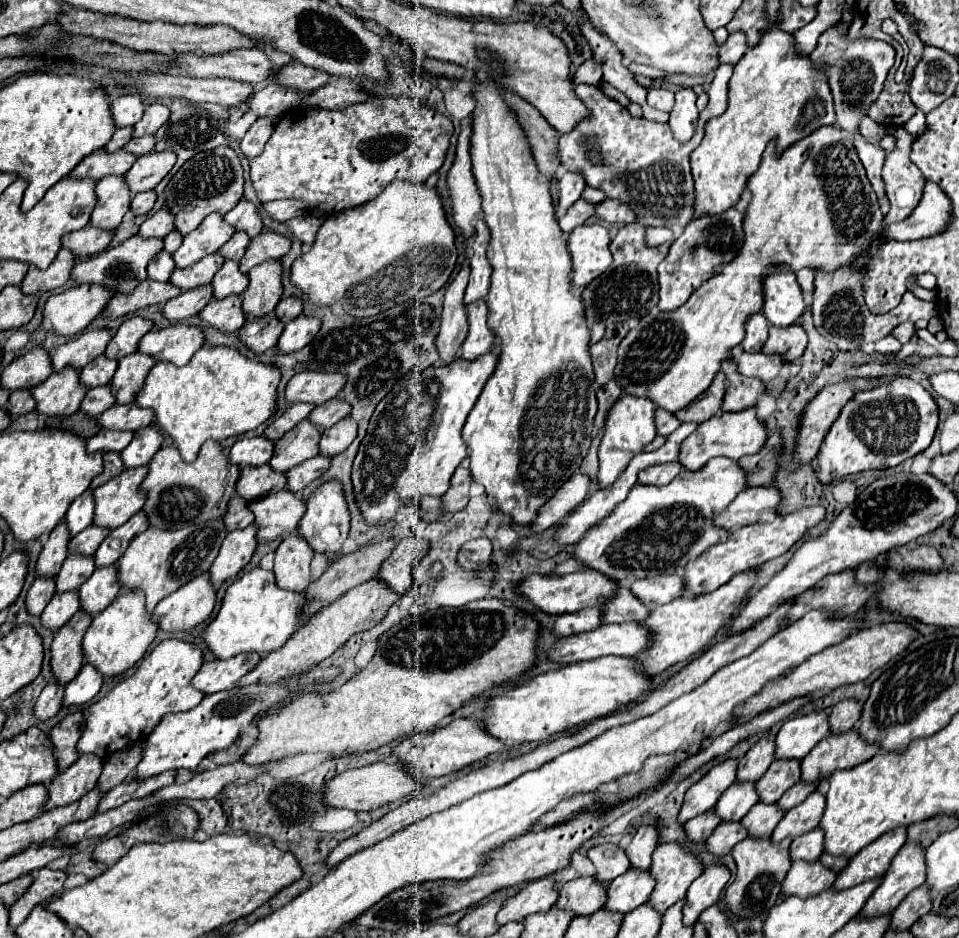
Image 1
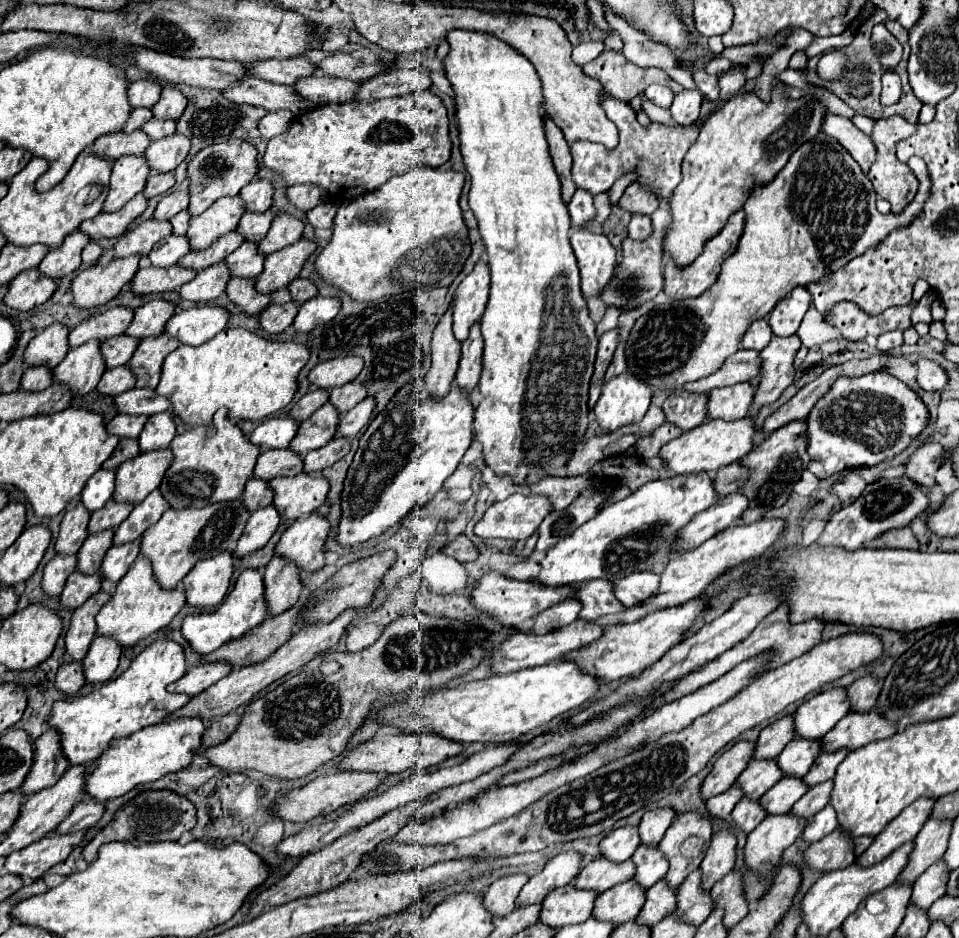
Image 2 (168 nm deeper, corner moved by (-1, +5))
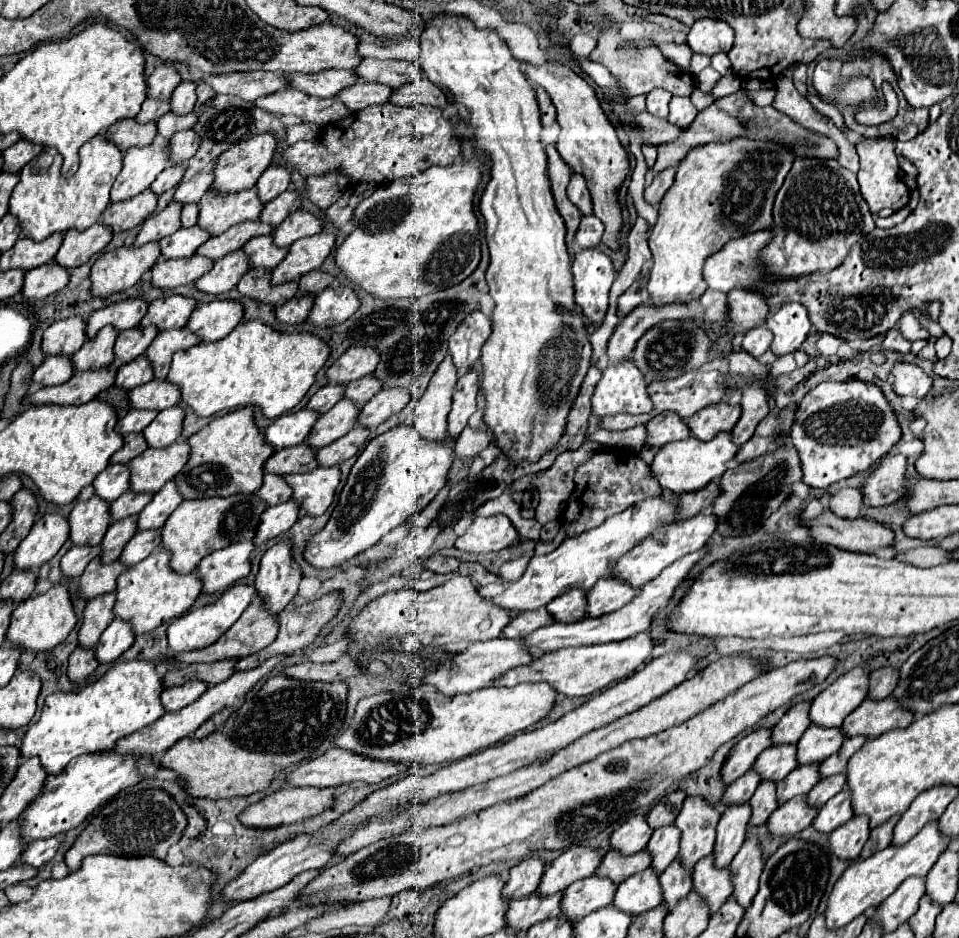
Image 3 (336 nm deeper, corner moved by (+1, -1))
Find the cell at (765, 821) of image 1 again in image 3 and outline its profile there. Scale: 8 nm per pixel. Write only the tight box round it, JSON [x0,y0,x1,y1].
[776,764,820,804]

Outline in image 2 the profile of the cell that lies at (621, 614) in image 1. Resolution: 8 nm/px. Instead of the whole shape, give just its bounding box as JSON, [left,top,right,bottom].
[572,580,626,620]

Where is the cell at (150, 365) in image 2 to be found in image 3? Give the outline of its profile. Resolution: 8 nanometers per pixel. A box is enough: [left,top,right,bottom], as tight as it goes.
[146,328,198,380]

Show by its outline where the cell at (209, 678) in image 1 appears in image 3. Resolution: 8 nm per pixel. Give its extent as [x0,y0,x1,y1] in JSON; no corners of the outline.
[160,680,208,712]

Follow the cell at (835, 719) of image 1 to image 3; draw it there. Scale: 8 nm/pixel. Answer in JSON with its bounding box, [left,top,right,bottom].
[868,668,898,700]

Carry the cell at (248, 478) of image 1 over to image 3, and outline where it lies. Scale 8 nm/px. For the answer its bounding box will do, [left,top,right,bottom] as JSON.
[264,444,316,474]

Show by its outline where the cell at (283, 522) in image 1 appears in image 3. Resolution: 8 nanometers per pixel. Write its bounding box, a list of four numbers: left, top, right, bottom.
[286,468,340,516]

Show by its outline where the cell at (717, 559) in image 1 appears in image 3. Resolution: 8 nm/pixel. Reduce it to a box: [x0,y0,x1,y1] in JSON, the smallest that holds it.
[526,546,708,656]

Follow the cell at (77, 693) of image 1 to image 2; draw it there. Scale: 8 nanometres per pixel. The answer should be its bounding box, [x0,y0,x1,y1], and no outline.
[84,636,122,684]

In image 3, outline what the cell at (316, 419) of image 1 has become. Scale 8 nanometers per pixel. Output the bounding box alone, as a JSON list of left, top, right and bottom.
[344,376,382,406]

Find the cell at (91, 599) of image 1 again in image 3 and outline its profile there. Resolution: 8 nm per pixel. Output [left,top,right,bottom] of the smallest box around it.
[118,530,160,568]

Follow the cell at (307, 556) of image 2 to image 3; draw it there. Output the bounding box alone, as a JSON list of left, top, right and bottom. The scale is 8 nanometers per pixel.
[256,542,302,614]

